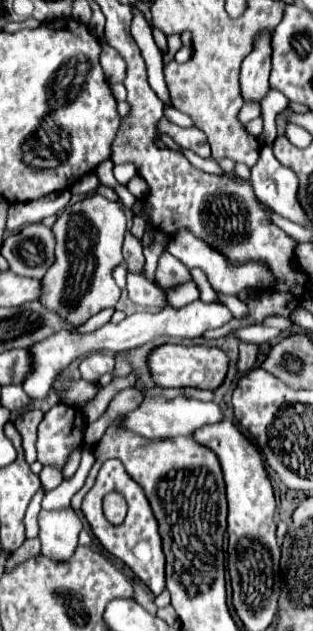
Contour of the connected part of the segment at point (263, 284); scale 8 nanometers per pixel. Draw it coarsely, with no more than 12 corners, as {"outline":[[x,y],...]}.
{"outline":[[189,230],[167,252],[223,294],[271,288],[265,264],[231,262]]}

